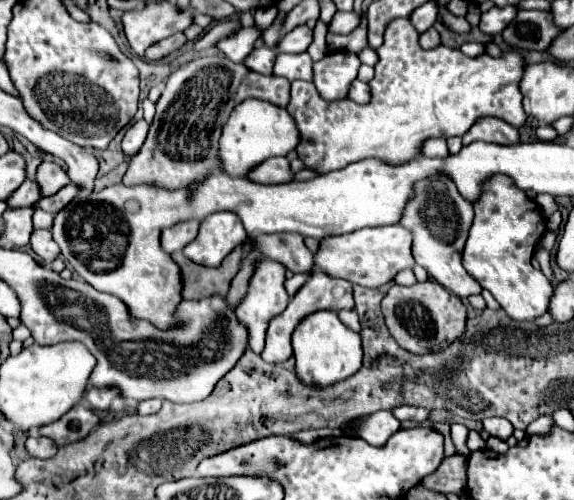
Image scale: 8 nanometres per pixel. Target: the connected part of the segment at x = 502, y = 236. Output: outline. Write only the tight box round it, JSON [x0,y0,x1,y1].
[461,177,553,321]

